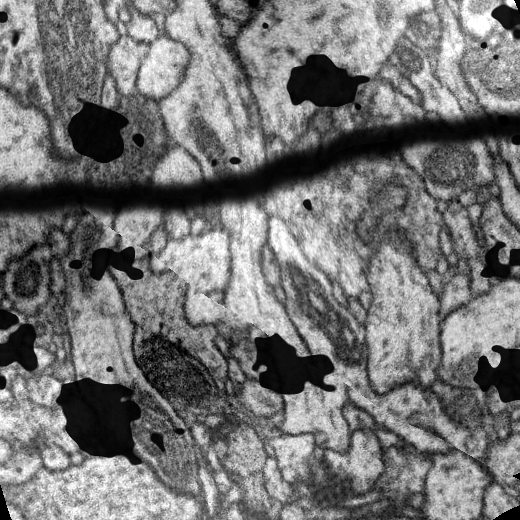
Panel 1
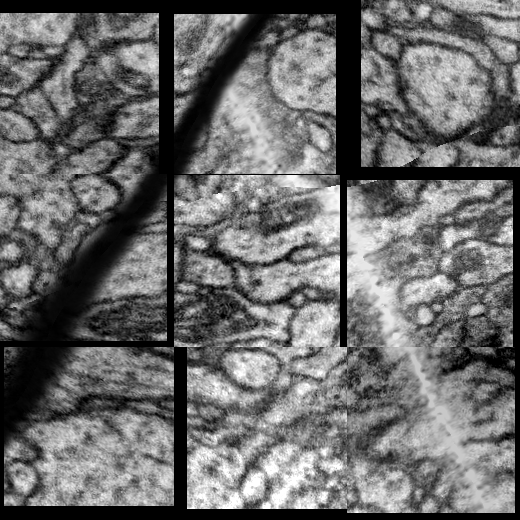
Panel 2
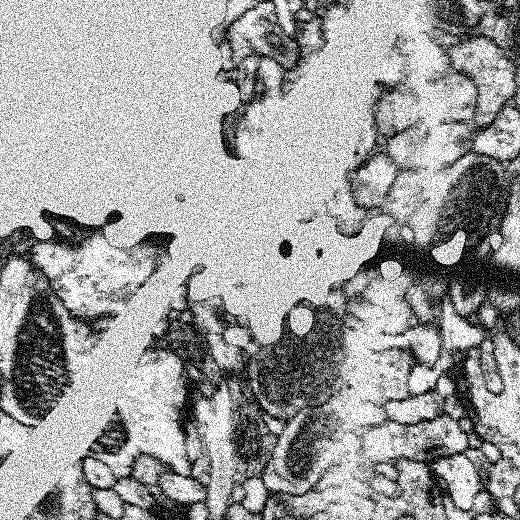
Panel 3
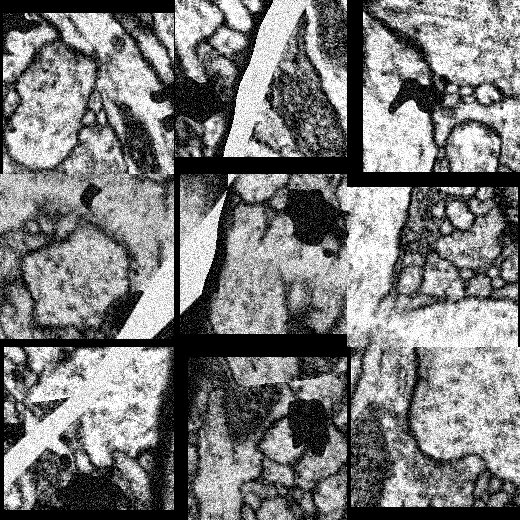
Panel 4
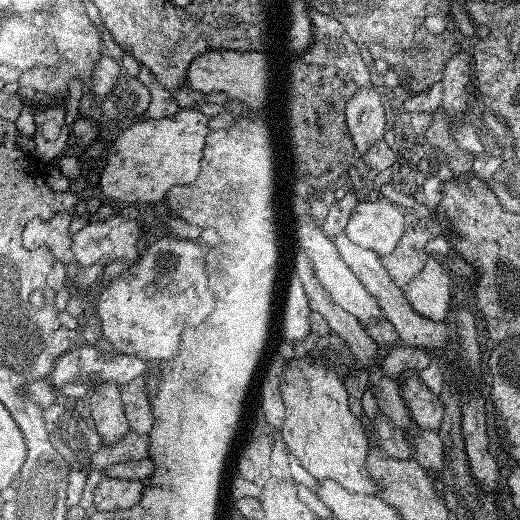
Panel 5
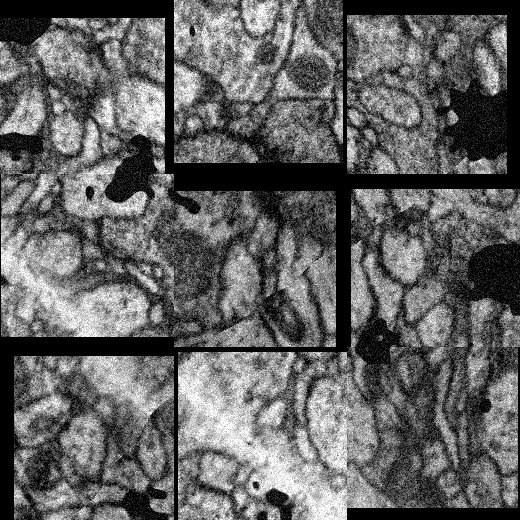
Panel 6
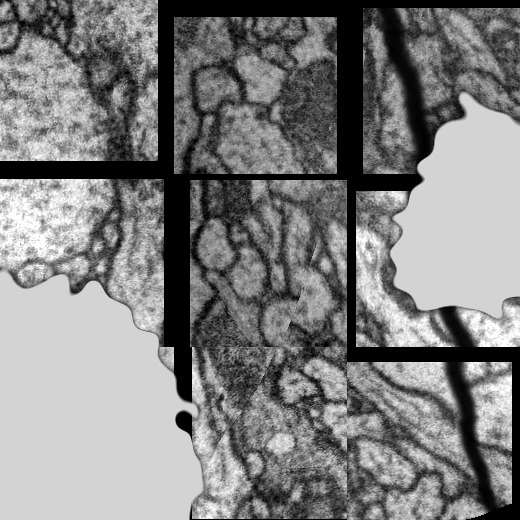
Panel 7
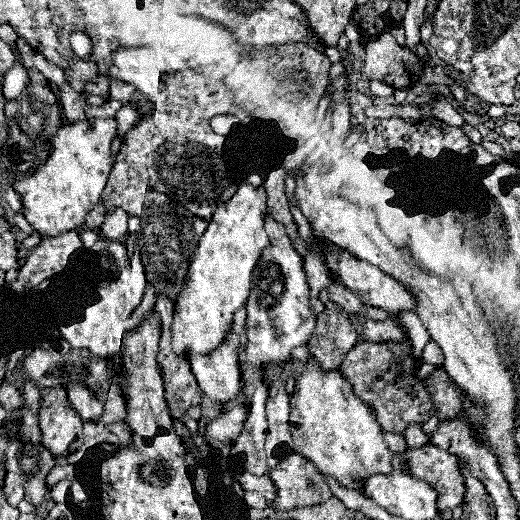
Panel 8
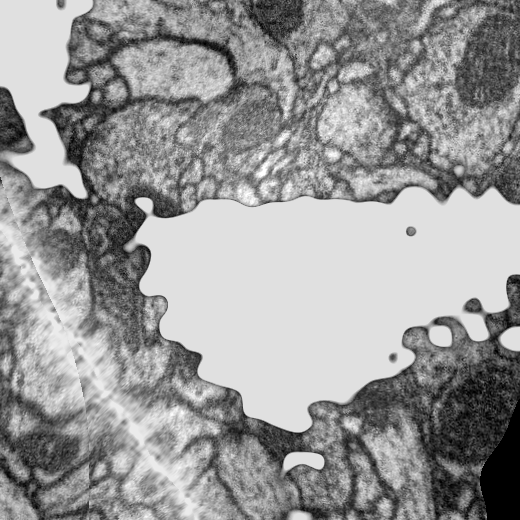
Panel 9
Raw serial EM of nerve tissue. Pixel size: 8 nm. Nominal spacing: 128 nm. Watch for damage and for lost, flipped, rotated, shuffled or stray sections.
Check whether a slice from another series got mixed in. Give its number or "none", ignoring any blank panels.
3

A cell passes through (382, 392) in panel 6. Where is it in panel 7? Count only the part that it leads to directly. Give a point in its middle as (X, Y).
(247, 201)

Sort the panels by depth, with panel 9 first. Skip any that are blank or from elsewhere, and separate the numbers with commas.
9, 8, 5, 6, 2, 7, 4, 1

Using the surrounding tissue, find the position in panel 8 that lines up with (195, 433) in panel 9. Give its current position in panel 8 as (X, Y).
(276, 415)

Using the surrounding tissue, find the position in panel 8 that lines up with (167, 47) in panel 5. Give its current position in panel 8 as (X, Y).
(60, 34)

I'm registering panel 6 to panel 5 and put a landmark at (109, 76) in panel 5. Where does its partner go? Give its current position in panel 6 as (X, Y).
(47, 120)

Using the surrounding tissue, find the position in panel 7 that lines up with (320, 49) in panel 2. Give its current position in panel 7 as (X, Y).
(506, 329)

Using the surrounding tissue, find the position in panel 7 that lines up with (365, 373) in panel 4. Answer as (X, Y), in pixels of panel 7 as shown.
(196, 145)

